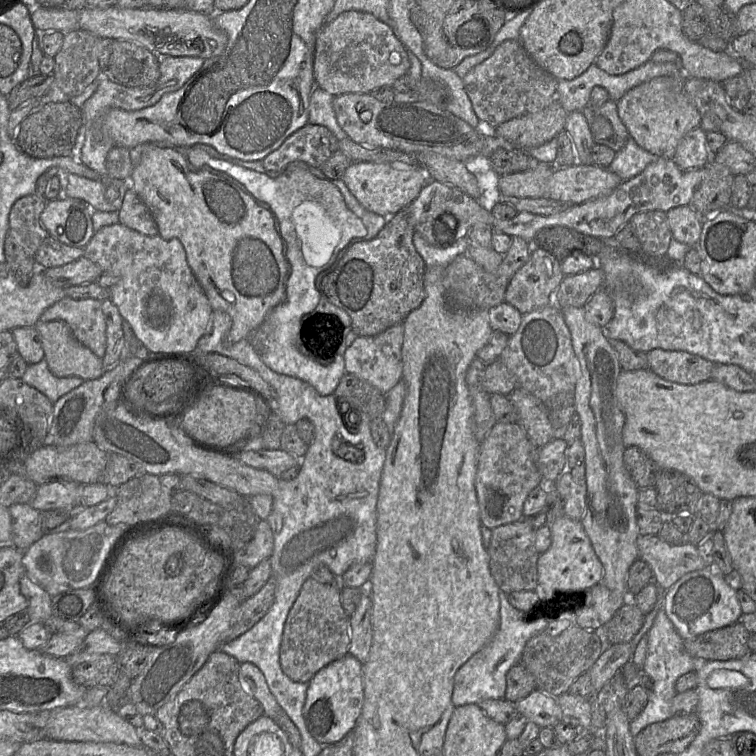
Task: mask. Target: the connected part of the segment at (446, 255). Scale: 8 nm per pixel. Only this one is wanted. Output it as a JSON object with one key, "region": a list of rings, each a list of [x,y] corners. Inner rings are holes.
{"region":[[[415,231],[412,242],[416,251],[424,260],[426,267],[435,265],[447,267],[457,256],[467,254],[469,247],[467,237],[462,237],[448,246],[433,246]]]}

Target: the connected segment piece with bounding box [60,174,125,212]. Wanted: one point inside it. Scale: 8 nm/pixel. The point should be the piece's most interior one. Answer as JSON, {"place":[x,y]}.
{"place":[92,192]}

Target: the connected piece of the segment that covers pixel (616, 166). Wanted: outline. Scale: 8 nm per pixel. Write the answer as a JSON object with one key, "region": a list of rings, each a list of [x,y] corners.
{"region":[[[630,137],[624,147],[616,152],[607,168],[625,181],[638,175],[650,163],[658,159],[659,156],[643,149]]]}

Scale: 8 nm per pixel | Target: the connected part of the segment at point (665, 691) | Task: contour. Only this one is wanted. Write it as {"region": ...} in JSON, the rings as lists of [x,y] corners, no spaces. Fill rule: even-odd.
{"region":[[[664,608],[657,613],[648,633],[648,646],[643,671],[653,681],[649,698],[642,712],[630,721],[630,731],[635,738],[644,728],[656,722],[662,722],[673,716],[672,699],[677,694],[677,679],[689,672],[697,672],[707,660],[692,657],[684,647],[684,641],[677,633],[673,623],[666,615]]]}

